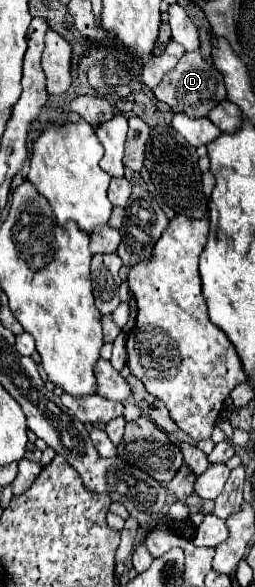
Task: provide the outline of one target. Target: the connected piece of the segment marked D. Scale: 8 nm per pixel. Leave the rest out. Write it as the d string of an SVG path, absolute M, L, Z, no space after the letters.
M199 49L187 51L179 59L175 69L171 69L171 73L167 73L167 77L163 77L163 81L153 89L153 95L157 101L167 103L173 109L173 113L185 113L191 117L205 117L211 111L211 105L217 105L223 99L227 99L221 73L201 57Z

